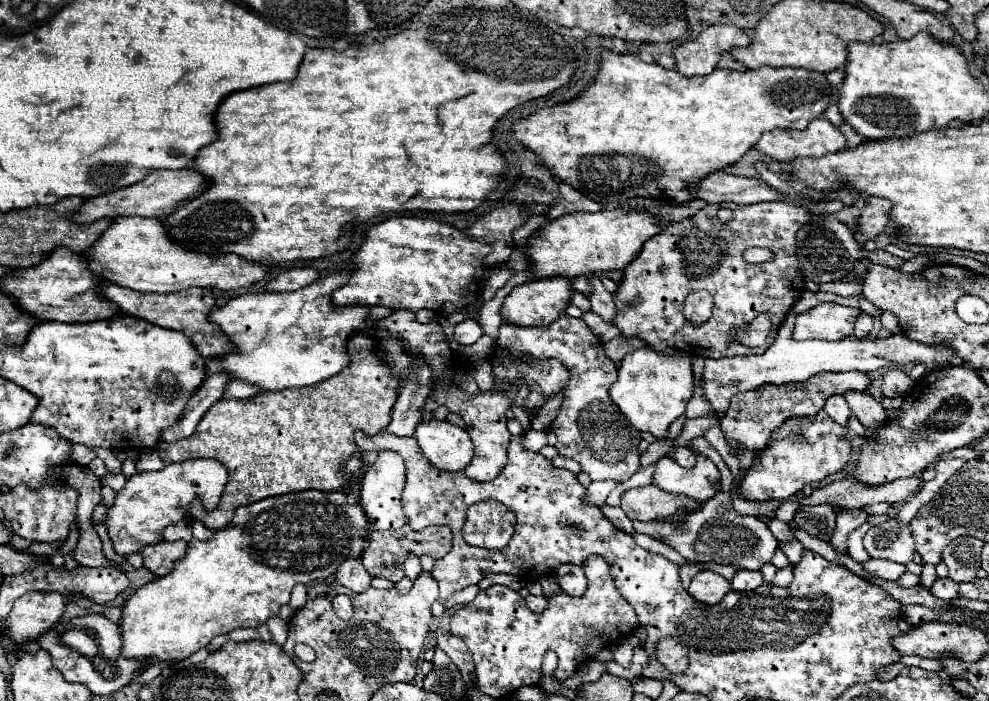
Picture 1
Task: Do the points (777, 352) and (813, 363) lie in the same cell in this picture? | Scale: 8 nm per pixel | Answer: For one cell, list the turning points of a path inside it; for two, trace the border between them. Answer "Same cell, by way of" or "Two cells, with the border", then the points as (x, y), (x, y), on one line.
Same cell, by way of (795, 357)

